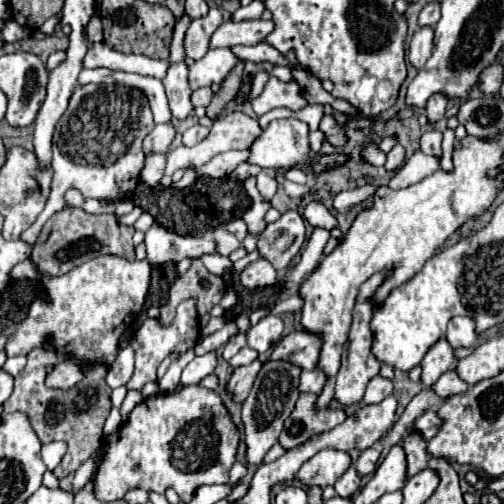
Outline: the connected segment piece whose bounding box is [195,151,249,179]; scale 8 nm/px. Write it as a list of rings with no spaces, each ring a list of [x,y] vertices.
[[[225,151],[215,155],[209,163],[205,163],[201,169],[195,169],[195,179],[199,177],[225,177],[229,175],[239,163],[247,159],[249,151]]]

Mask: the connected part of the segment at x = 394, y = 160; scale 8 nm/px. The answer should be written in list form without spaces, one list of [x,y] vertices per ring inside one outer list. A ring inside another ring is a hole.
[[[397,145],[397,147],[393,147],[393,149],[387,153],[385,169],[387,169],[387,171],[397,171],[403,163],[405,163],[405,149]]]

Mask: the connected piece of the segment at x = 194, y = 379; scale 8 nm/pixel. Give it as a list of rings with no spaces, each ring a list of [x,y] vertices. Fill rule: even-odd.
[[[209,351],[205,355],[199,355],[195,357],[185,369],[183,369],[183,375],[181,375],[181,383],[183,385],[195,385],[199,383],[203,377],[211,375],[217,367],[217,351]]]

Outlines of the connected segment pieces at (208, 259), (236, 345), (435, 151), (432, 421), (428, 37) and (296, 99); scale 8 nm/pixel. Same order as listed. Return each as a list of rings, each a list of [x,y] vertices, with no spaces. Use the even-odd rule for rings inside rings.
[[[203,255],[201,261],[207,267],[207,271],[211,271],[215,275],[221,275],[227,267],[235,267],[235,263],[231,263],[228,257],[221,255]]]
[[[237,333],[235,337],[229,339],[229,343],[225,345],[225,351],[223,351],[223,357],[225,359],[231,359],[241,347],[245,347],[245,333]]]
[[[435,129],[427,131],[423,137],[421,137],[421,151],[427,153],[427,155],[433,155],[433,157],[441,157],[443,151],[441,151],[441,139],[443,135]]]
[[[429,409],[421,417],[417,417],[417,421],[411,425],[411,429],[417,431],[425,441],[429,441],[437,433],[439,425],[441,425],[441,419],[437,417],[437,413],[433,409]]]
[[[421,27],[409,43],[409,63],[415,69],[421,69],[425,61],[431,57],[431,49],[433,49],[433,29]]]
[[[269,77],[267,85],[263,87],[263,93],[251,101],[253,111],[257,115],[263,115],[275,107],[289,107],[289,109],[303,109],[307,105],[307,99],[303,97],[303,91],[295,79],[289,83]]]

